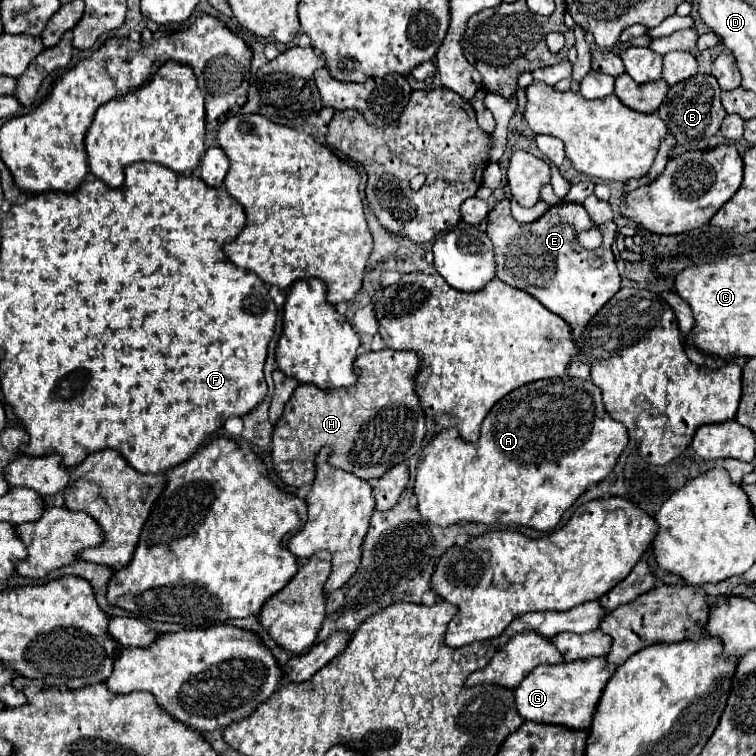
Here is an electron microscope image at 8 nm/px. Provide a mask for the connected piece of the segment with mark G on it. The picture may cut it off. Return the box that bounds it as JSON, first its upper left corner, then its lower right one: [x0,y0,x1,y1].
[516,657,616,729]

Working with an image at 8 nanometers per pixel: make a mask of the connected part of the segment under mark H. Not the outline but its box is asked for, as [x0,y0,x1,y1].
[272,349,426,487]

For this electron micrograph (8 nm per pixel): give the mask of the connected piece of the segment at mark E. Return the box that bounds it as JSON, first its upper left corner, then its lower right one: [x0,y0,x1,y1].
[486,199,620,339]

